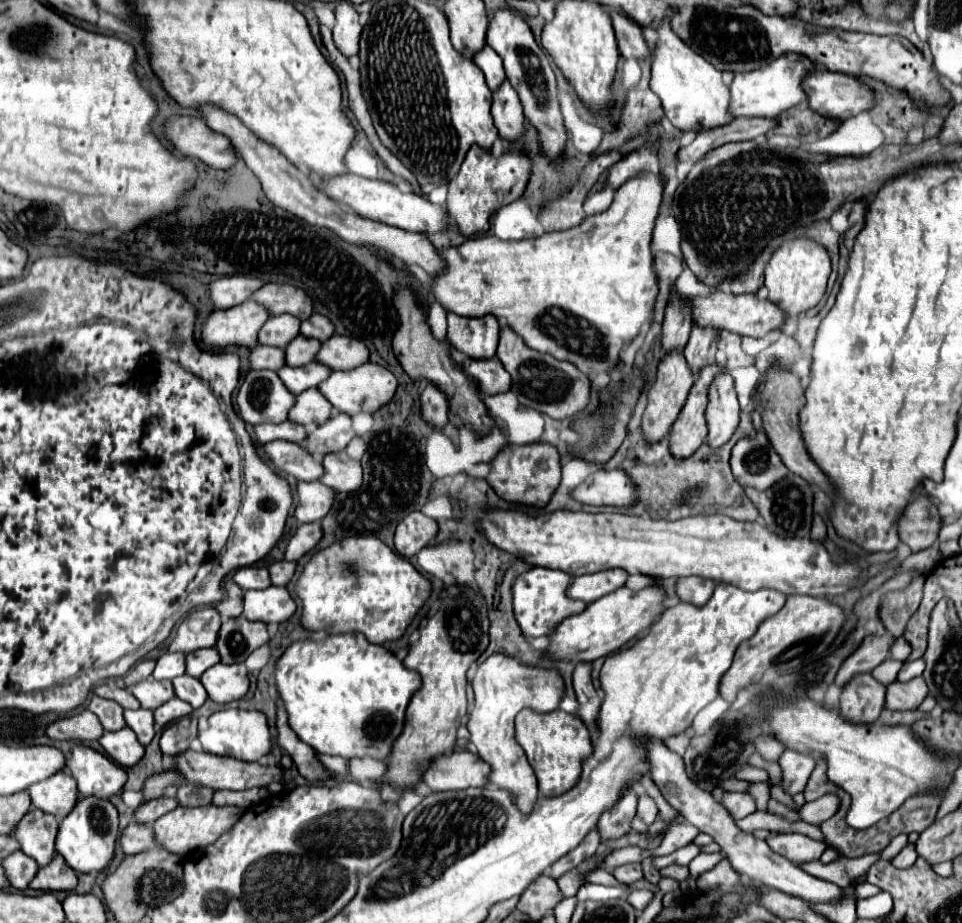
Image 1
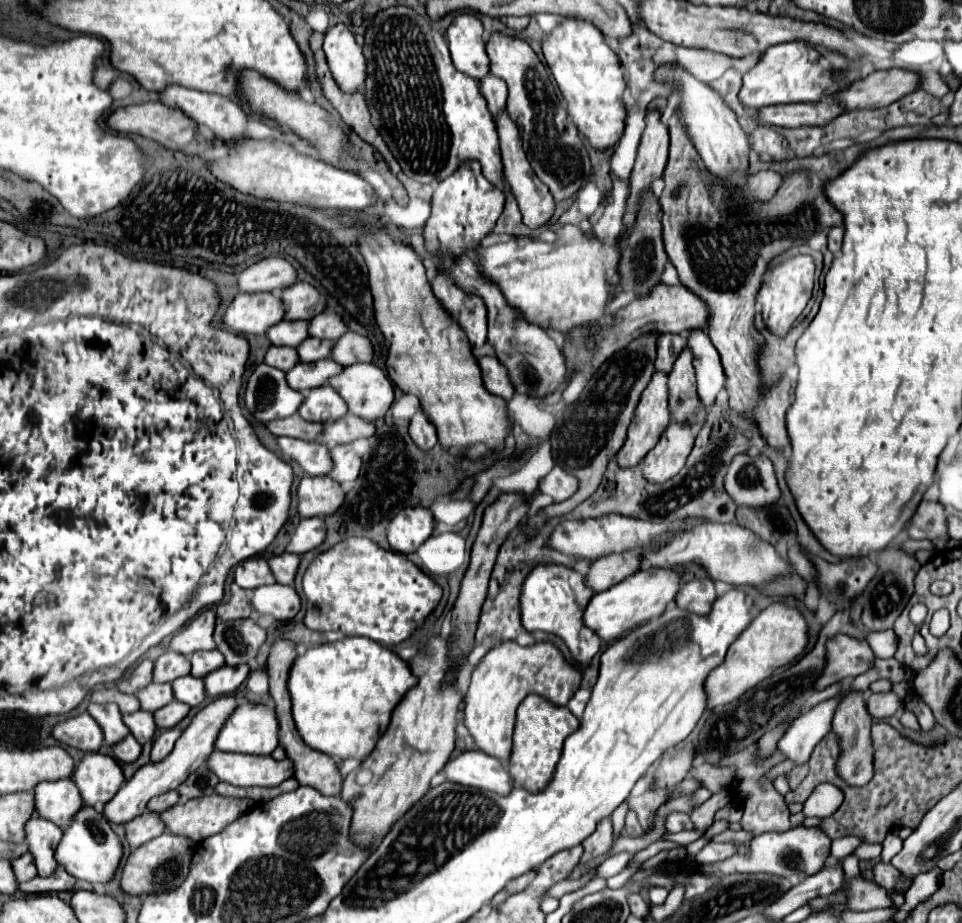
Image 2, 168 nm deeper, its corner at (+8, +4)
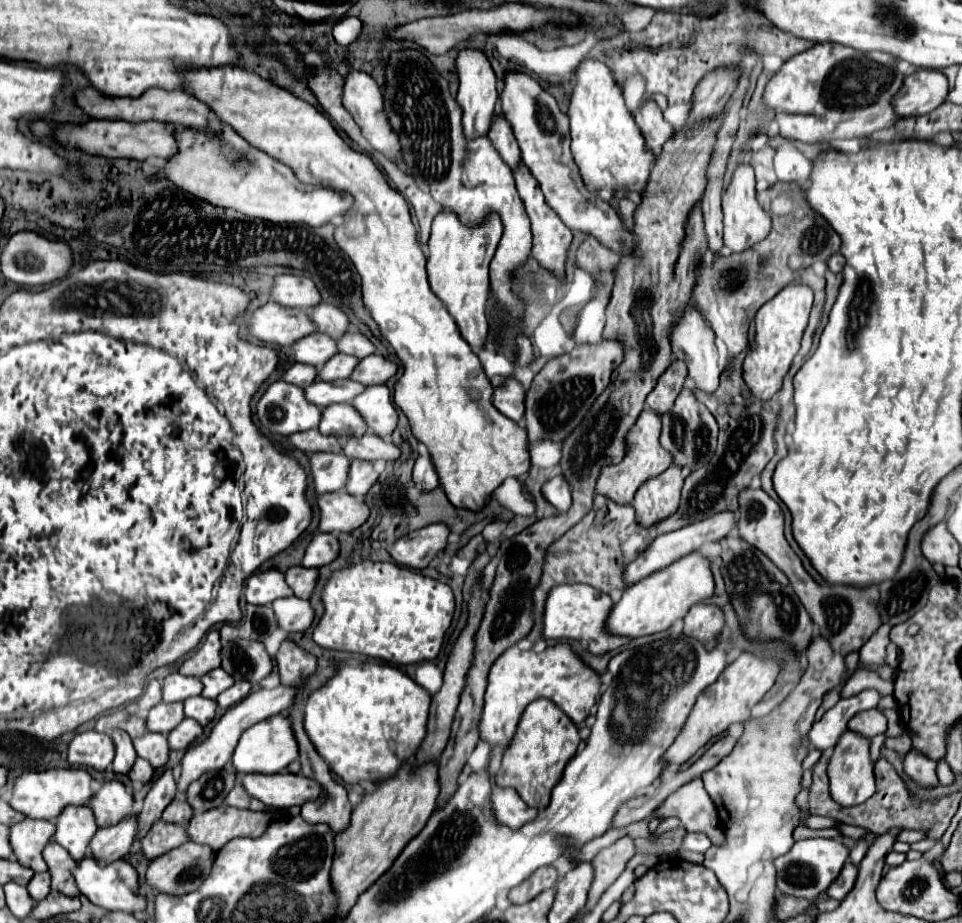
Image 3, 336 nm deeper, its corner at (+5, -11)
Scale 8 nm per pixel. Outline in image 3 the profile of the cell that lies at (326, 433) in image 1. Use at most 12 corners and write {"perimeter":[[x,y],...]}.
{"perimeter":[[365,433],[343,443],[351,459],[395,461],[401,449],[391,441]]}

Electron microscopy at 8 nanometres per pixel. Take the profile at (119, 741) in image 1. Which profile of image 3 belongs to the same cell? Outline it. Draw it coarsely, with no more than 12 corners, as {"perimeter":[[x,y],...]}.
{"perimeter":[[137,759],[129,779],[149,783],[155,769],[147,761]]}

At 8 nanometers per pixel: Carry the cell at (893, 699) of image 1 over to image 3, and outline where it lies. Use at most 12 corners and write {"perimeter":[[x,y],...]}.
{"perimeter":[[879,709],[857,713],[849,731],[867,739],[885,733],[887,719]]}

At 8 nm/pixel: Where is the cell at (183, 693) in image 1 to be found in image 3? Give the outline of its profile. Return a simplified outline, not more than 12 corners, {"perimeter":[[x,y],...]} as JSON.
{"perimeter":[[191,697],[185,715],[205,727],[217,715],[217,703]]}

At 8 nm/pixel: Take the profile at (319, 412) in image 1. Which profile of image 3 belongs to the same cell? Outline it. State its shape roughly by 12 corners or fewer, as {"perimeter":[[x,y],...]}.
{"perimeter":[[351,403],[329,405],[319,431],[347,439],[369,427]]}

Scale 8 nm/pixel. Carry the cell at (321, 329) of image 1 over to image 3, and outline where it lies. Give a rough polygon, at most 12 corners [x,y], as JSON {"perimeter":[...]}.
{"perimeter":[[347,333],[339,353],[359,359],[375,353],[375,345],[363,333]]}

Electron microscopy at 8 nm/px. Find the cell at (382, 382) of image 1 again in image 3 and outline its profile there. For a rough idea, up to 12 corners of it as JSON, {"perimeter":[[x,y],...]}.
{"perimeter":[[385,385],[353,399],[369,429],[389,437],[397,409]]}

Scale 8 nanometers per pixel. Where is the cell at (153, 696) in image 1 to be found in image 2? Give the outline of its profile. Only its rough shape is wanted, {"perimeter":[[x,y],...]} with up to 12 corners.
{"perimeter":[[156,684],[136,692],[142,710],[154,712],[174,700],[170,684]]}

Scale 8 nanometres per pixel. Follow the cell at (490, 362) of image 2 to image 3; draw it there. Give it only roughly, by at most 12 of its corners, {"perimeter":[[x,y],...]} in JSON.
{"perimeter":[[495,375],[493,405],[515,423],[525,415],[525,389]]}

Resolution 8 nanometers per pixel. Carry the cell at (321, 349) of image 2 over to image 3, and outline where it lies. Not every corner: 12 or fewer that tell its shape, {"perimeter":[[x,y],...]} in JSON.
{"perimeter":[[335,355],[319,369],[321,381],[349,379],[359,359]]}

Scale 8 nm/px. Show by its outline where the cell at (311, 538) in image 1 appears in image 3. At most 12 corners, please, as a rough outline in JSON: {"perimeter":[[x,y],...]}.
{"perimeter":[[317,533],[303,567],[323,567],[339,555],[335,533]]}

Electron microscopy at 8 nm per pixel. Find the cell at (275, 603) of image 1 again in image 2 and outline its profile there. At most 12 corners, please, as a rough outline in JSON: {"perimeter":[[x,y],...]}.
{"perimeter":[[260,586],[254,612],[276,620],[294,618],[300,598],[292,586]]}

